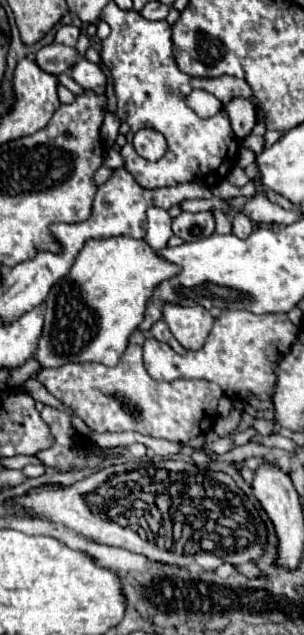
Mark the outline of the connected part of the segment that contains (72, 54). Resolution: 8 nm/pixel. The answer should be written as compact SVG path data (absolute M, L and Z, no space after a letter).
M49 44L43 46L37 54L35 54L35 62L43 72L49 74L61 74L67 72L71 68L71 64L75 64L77 60L77 52L75 48L67 48L61 44Z

